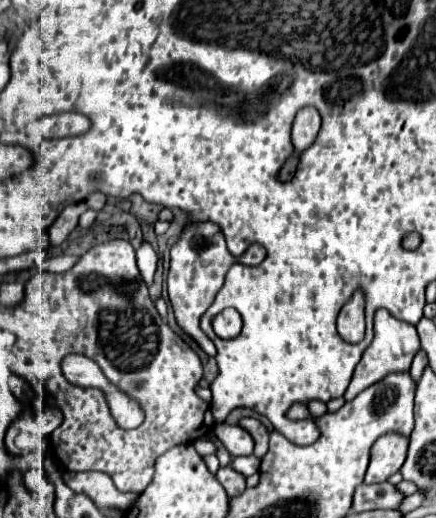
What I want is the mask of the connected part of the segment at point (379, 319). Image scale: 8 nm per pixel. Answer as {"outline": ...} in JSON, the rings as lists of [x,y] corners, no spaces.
{"outline":[[[379,310],[375,314],[375,338],[371,342],[371,346],[363,352],[363,358],[359,362],[359,366],[355,368],[351,386],[347,388],[345,400],[353,400],[359,392],[363,392],[363,388],[379,382],[381,378],[385,378],[389,372],[403,372],[411,368],[411,360],[419,350],[419,336],[413,324],[401,322],[397,318],[393,318],[387,310]]]}

